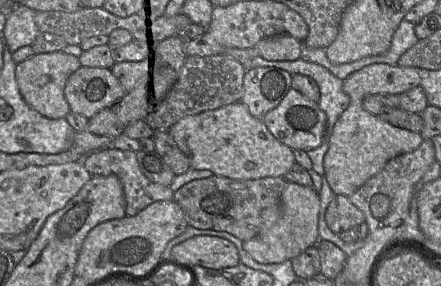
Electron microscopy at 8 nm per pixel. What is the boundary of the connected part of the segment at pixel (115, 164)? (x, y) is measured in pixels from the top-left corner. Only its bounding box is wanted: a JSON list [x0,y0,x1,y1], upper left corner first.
[79,148,174,216]

